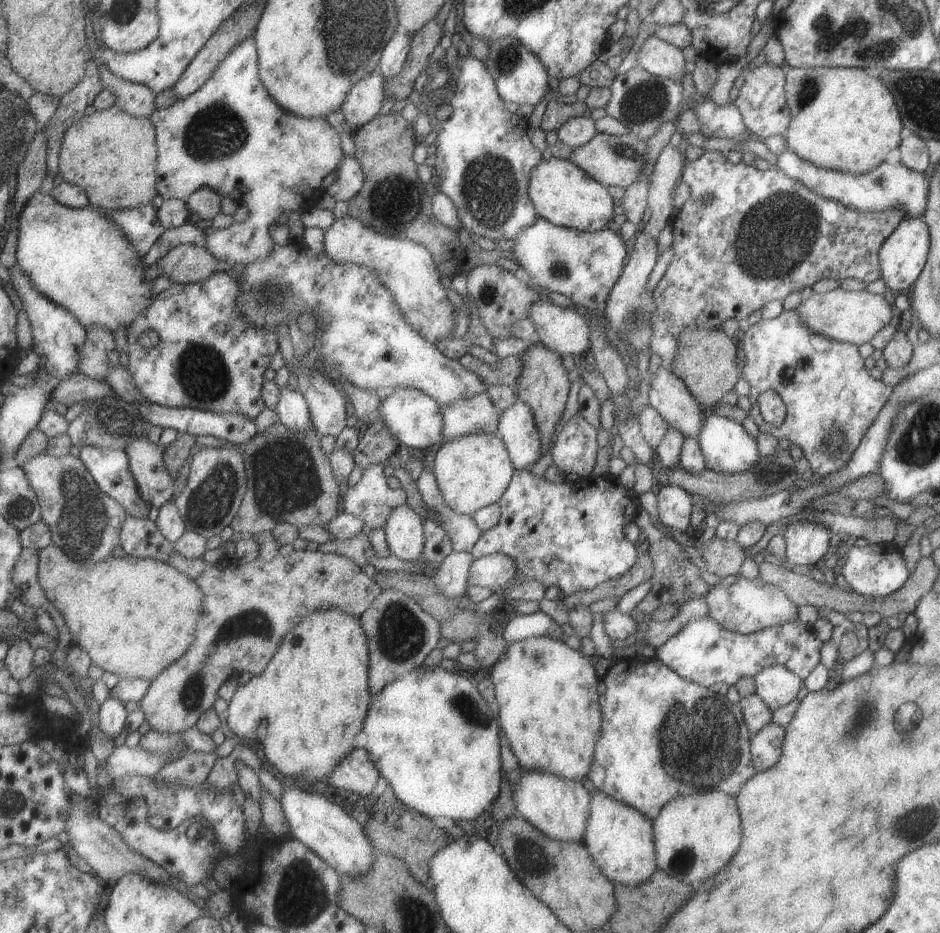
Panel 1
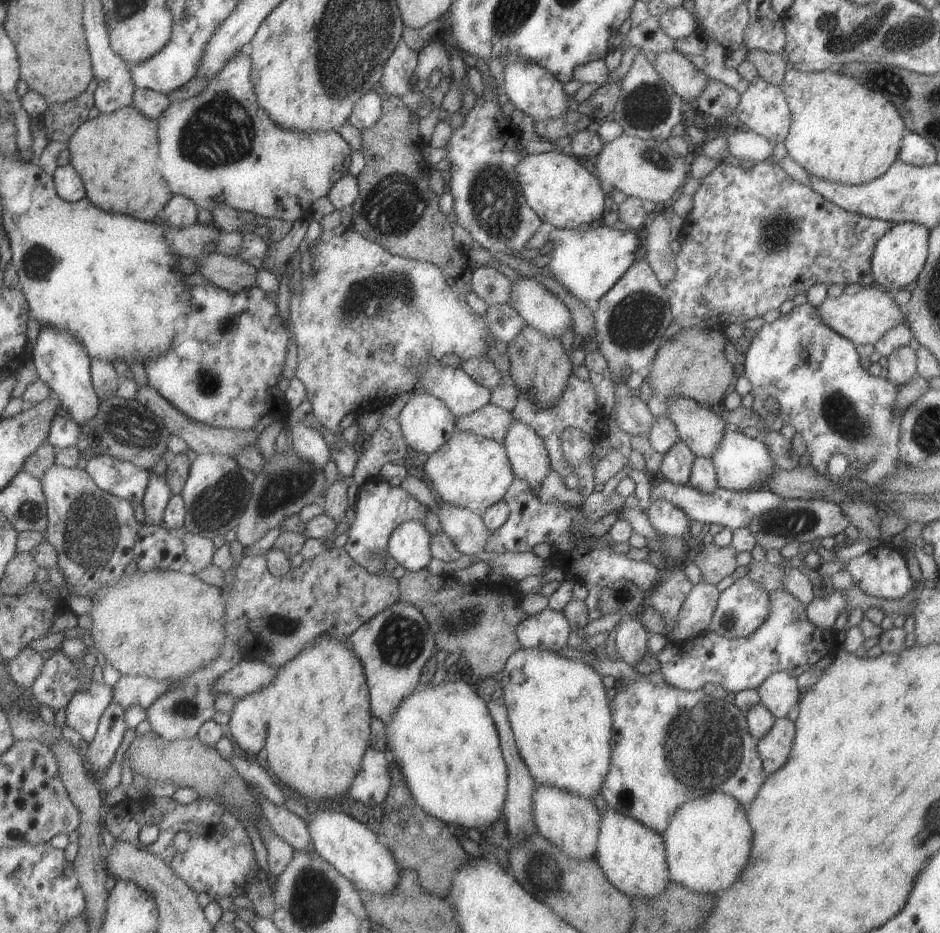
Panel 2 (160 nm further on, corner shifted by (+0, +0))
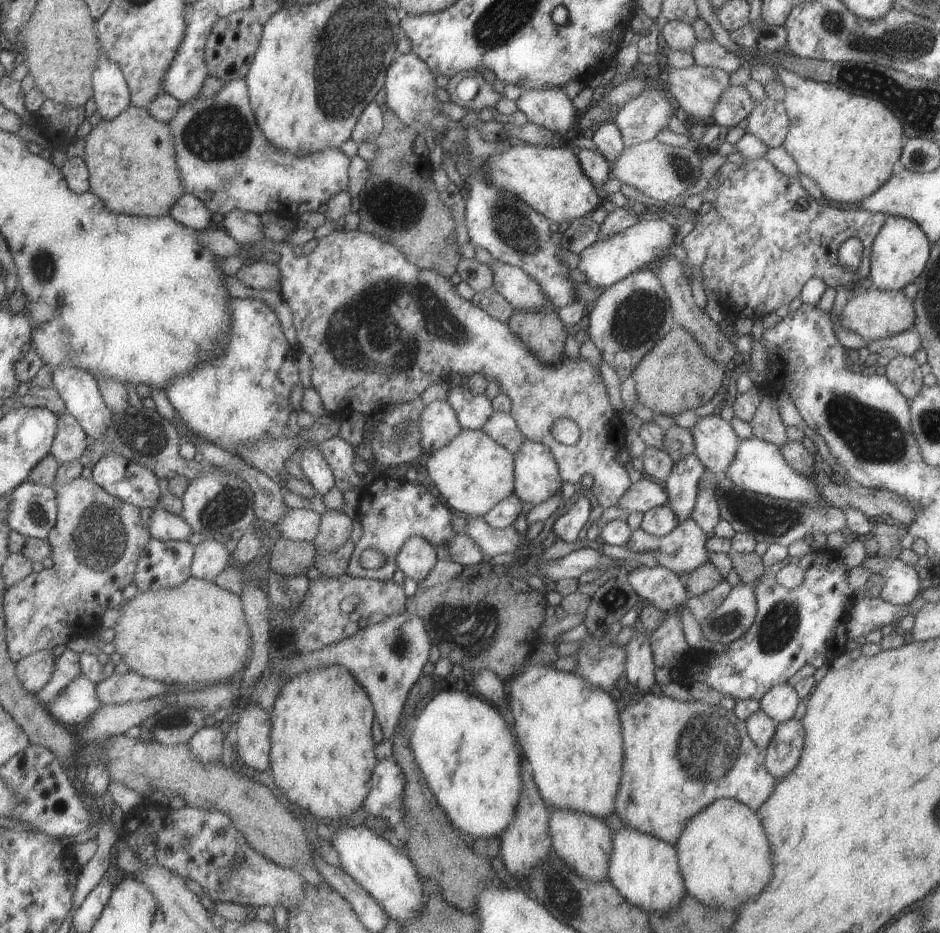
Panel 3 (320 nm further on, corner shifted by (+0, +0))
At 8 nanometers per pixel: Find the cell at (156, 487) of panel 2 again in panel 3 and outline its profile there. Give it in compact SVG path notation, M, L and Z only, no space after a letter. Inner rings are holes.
M158 505L153 507L148 531L150 536L162 541L186 541L192 530L178 515L169 514Z

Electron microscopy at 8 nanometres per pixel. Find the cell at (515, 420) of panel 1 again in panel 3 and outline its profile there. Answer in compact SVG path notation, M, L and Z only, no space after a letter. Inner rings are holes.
M524 438L519 452L514 456L514 495L523 502L538 505L544 500L550 499L557 491L560 490L562 483L558 473L555 459L551 451L541 443Z

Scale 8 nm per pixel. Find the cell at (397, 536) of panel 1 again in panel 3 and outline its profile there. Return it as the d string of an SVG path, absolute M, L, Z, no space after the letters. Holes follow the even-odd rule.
M412 536L404 541L395 555L395 562L405 577L419 584L437 562L434 546L418 536Z

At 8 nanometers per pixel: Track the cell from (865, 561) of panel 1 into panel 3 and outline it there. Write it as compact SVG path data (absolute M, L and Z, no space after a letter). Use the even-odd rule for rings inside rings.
M877 554L864 558L861 563L869 572L882 576L884 583L880 586L880 598L885 602L906 605L919 594L915 566L905 564L896 557L882 559Z

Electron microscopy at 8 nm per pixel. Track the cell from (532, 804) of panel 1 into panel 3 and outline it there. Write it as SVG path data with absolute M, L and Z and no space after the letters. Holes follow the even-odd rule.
M565 809L548 810L548 833L552 850L577 876L598 883L608 879L608 862L612 851L612 830L605 820Z

